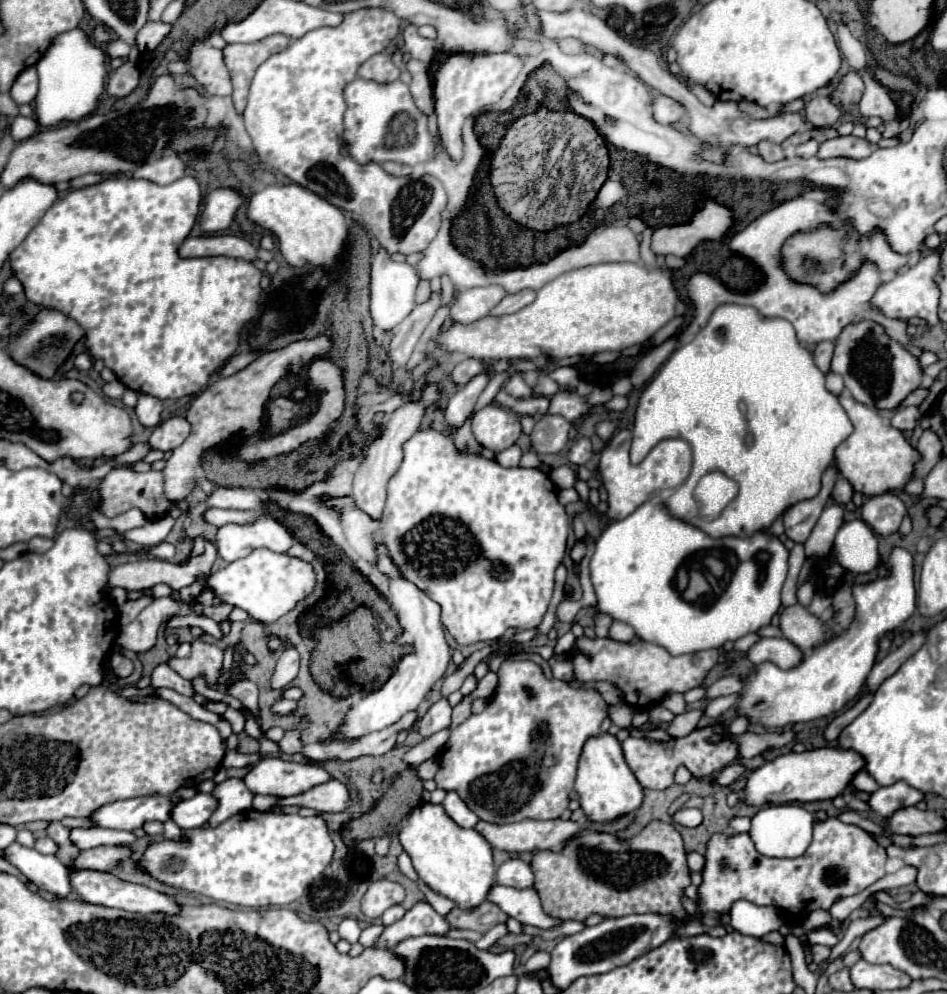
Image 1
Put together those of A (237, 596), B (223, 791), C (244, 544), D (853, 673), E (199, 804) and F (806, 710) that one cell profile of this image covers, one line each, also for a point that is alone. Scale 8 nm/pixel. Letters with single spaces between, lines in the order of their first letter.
A
B
C
D F
E

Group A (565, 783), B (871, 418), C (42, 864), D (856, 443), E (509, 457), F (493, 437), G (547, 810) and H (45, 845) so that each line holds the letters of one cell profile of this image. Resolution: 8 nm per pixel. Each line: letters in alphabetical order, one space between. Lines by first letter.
A G
B D
C
E
F
H

